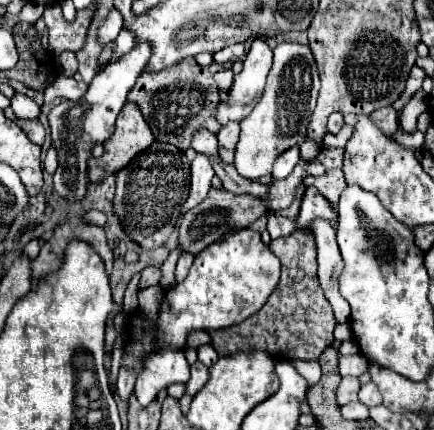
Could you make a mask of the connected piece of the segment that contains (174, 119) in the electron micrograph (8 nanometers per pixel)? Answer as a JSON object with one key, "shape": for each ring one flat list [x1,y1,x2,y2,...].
{"shape":[[184,58,180,60,178,64,172,64,170,68,164,68,160,72,142,72,140,78,136,80,134,88,130,90,130,96,128,96,128,102,136,102,148,122,148,126,152,128,152,134,158,142,168,142,168,144,174,144,176,148,180,150,186,150,192,142,192,136,200,130,200,128,206,128,210,130,212,134,218,134,220,130,220,122,216,120,216,108,218,104,222,102,220,100,220,94,218,94,218,86,214,82,214,74,222,68,230,68,230,64,210,64,206,68,198,66,198,62,194,58]]}

